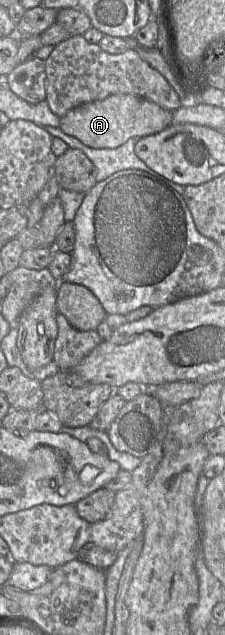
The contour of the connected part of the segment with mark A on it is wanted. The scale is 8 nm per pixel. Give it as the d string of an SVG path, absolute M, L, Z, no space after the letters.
M113 94L103 100L79 105L60 118L59 129L91 148L117 148L132 137L161 132L171 124L172 111L131 94Z

